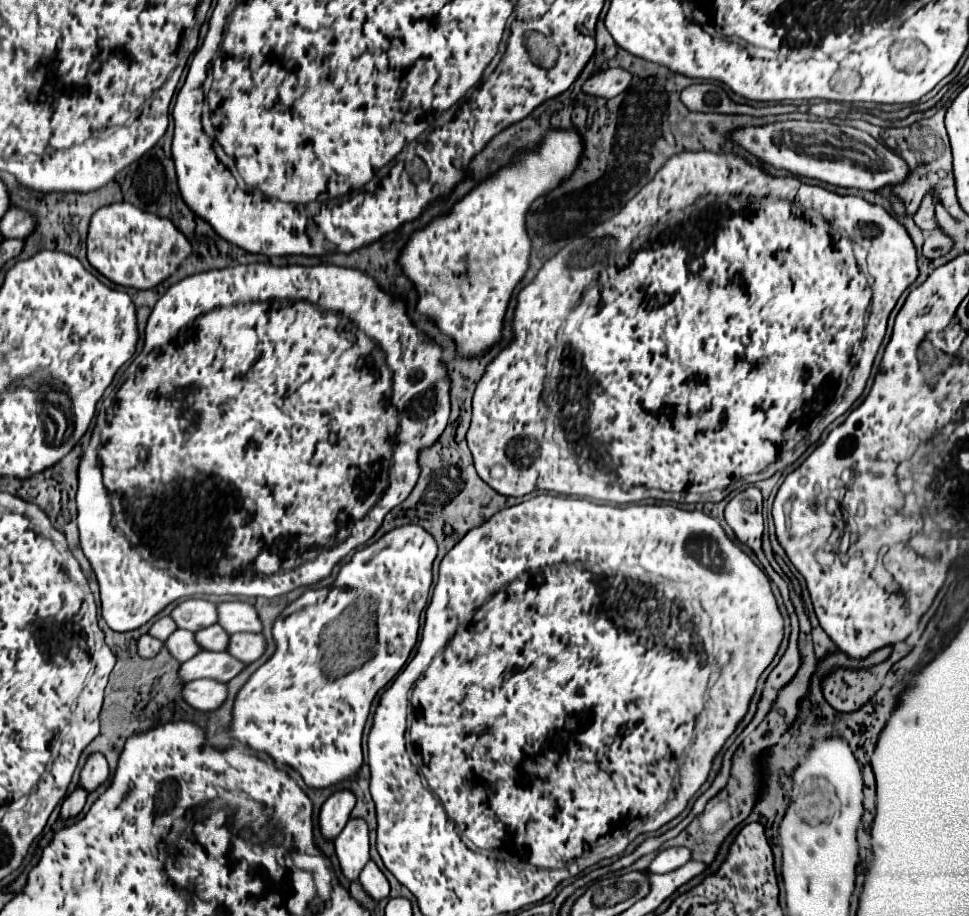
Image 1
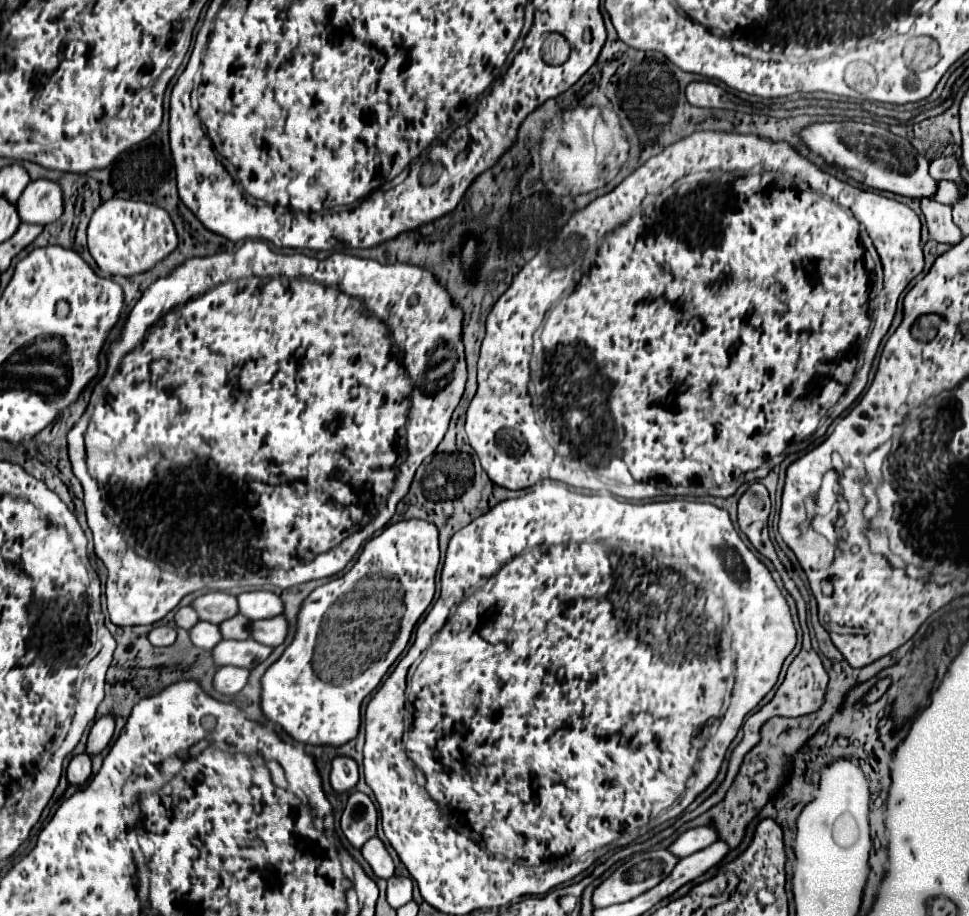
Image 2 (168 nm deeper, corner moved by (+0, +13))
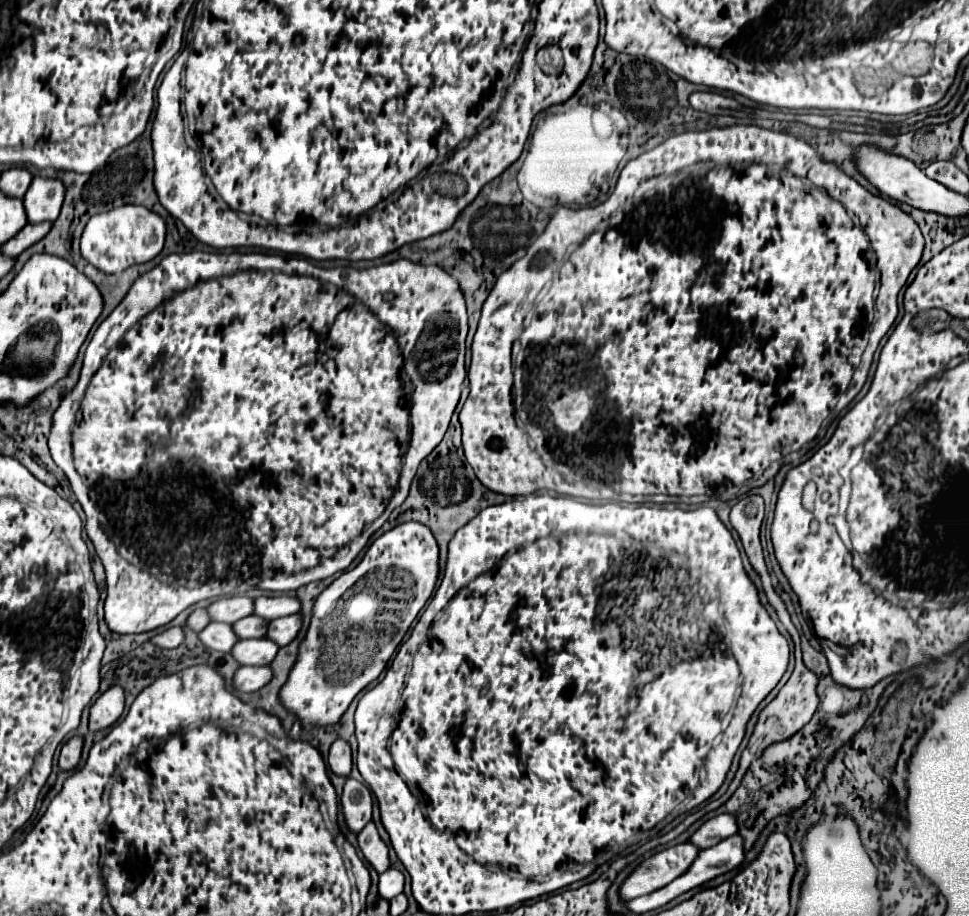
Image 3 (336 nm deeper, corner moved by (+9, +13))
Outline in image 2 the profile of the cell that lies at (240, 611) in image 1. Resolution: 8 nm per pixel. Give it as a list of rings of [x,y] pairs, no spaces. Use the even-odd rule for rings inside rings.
[[[258,589],[258,591],[246,591],[238,595],[240,613],[248,619],[270,619],[284,613],[284,603],[274,591]]]

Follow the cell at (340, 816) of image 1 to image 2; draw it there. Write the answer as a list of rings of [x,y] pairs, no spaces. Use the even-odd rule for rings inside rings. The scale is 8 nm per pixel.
[[[336,757],[332,761],[330,783],[336,791],[352,791],[358,783],[358,763],[352,757]]]

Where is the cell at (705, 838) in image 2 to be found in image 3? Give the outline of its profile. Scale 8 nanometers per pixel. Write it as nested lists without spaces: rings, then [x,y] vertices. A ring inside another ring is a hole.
[[[717,815],[717,817],[705,821],[691,835],[689,843],[699,847],[699,849],[707,849],[707,847],[713,847],[721,839],[725,839],[729,835],[735,835],[735,833],[737,833],[737,821],[733,819],[733,815]]]

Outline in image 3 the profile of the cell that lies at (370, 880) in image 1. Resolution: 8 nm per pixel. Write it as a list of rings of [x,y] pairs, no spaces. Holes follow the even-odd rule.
[[[373,821],[365,825],[365,829],[357,835],[357,843],[361,853],[365,855],[365,859],[371,863],[371,867],[377,873],[383,873],[389,869],[389,851],[385,847],[385,843],[381,841]]]

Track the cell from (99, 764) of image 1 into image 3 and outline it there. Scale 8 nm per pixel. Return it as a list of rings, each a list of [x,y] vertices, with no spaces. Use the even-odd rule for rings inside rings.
[[[113,685],[109,687],[93,705],[91,705],[91,715],[89,715],[89,731],[103,731],[111,727],[123,713],[123,689]]]

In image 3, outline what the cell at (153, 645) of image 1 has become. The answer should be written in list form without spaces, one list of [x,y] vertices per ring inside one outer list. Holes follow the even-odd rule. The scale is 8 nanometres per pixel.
[[[169,627],[163,633],[151,637],[151,643],[157,647],[165,647],[165,649],[173,649],[183,641],[183,627]]]

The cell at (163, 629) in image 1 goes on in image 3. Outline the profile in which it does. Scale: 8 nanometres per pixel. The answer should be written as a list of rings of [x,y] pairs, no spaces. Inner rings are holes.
[[[195,609],[189,617],[187,617],[187,627],[193,629],[193,631],[201,631],[201,627],[205,627],[209,623],[209,617],[207,617],[207,611],[205,609]]]

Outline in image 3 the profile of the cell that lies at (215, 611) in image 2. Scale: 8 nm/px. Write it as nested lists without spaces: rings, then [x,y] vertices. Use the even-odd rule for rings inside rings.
[[[235,595],[235,597],[221,597],[213,601],[207,607],[207,613],[211,621],[221,621],[221,623],[235,623],[241,617],[247,617],[253,613],[253,599],[245,595]]]

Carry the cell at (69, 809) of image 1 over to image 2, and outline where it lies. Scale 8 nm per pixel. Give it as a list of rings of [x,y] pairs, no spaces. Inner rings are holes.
[[[80,753],[80,755],[74,755],[68,763],[68,781],[72,785],[84,785],[86,779],[90,777],[90,757],[88,753]]]

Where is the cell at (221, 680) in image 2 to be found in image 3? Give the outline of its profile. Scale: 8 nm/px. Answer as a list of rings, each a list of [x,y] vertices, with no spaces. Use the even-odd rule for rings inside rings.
[[[239,667],[233,675],[233,687],[237,691],[257,691],[271,679],[271,669],[269,667]]]

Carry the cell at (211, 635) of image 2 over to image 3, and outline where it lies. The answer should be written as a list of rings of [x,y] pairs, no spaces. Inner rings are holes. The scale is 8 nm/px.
[[[209,623],[203,631],[197,633],[199,635],[199,641],[207,647],[207,649],[213,649],[213,651],[223,651],[223,653],[229,653],[233,643],[237,641],[237,637],[233,635],[233,629],[231,625],[227,623]]]

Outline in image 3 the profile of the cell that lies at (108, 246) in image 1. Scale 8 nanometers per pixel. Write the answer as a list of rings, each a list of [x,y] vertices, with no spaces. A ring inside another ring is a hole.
[[[123,205],[107,213],[93,215],[81,235],[81,255],[103,273],[119,273],[131,265],[151,261],[163,249],[165,223],[141,205]]]

